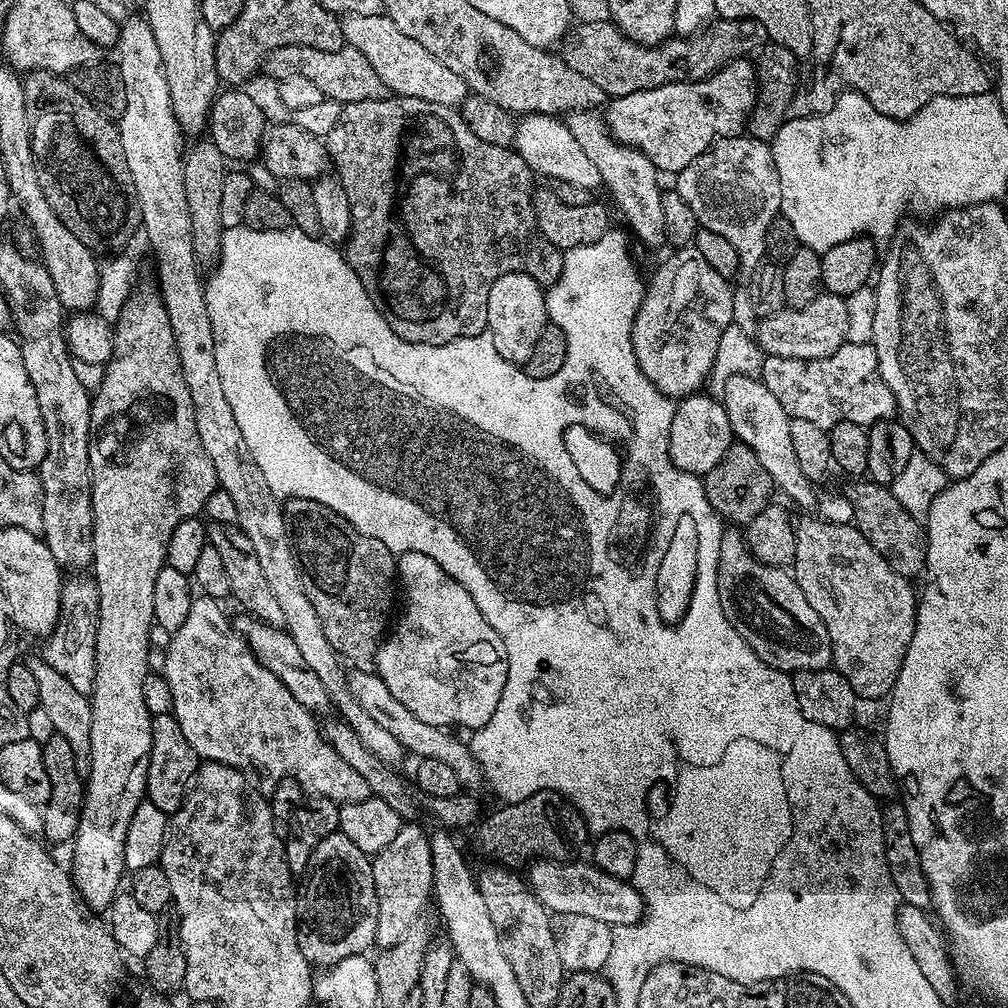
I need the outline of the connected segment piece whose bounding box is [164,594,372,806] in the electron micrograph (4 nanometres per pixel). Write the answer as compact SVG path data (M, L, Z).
M203 594L197 595L190 606L190 614L186 614L186 622L182 622L182 626L178 626L178 630L171 633L169 640L172 641L169 642L168 649L164 652L164 680L168 683L168 696L172 699L170 712L171 715L176 717L178 726L182 726L182 734L186 734L186 742L190 742L190 746L196 751L197 757L204 762L236 766L241 763L239 761L241 756L250 767L257 768L258 771L265 772L268 776L273 776L273 781L280 782L285 778L291 778L305 792L319 796L322 800L330 800L337 806L369 799L372 796L372 791L370 786L366 786L366 780L362 778L362 774L358 774L358 770L352 769L346 762L342 762L342 758L338 758L336 751L324 739L324 733L317 717L306 711L294 699L294 694L290 694L290 690L286 690L286 686L282 686L279 678L270 670L266 670L266 666L262 666L258 662L258 658L253 654L252 649L248 647L248 643L232 629L232 620L229 617L224 617L224 612L220 607L222 607L221 601L213 600L212 597Z

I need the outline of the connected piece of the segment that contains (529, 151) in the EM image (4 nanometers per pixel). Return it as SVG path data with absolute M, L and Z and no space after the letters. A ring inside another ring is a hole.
M525 115L517 123L514 150L528 163L537 177L549 176L549 181L570 182L570 186L580 186L596 190L601 187L598 166L586 158L582 146L578 146L574 134L570 134L567 123L555 115Z

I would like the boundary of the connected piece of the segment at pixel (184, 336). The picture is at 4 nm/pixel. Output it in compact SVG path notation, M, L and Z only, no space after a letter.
M133 14L121 23L116 54L118 54L116 67L119 70L119 76L122 78L122 86L124 86L125 89L126 99L126 107L123 110L123 114L118 118L117 128L119 130L119 141L122 142L122 152L126 157L126 166L130 172L132 185L135 188L136 201L139 204L141 227L144 235L146 234L146 238L157 258L156 270L158 272L158 282L160 284L160 288L158 287L158 294L163 304L166 306L167 316L170 318L171 329L174 330L176 349L178 350L179 361L182 362L183 378L186 381L186 386L189 387L191 402L194 404L195 425L198 429L198 436L202 441L202 448L205 450L207 457L210 458L210 462L212 462L214 465L217 485L220 488L226 490L226 494L229 494L230 498L233 499L234 507L237 509L238 527L240 531L246 534L246 538L250 538L250 546L254 546L254 554L258 554L258 562L262 566L262 575L264 575L266 578L266 583L269 584L270 590L272 593L274 593L274 598L276 601L278 601L278 607L282 609L282 618L284 619L283 627L286 629L288 635L294 638L294 646L298 646L299 663L305 668L314 670L314 674L318 674L318 678L322 682L322 686L326 686L326 694L329 698L331 698L333 709L335 709L335 711L338 713L339 719L350 725L350 727L354 730L354 734L358 734L358 739L362 742L362 746L366 746L366 750L368 750L370 754L374 754L374 758L378 758L378 762L382 762L386 767L393 770L399 769L399 764L403 762L404 758L406 758L406 751L401 742L398 742L398 739L394 738L393 735L389 733L389 731L384 729L384 727L378 726L377 722L374 722L374 719L370 718L370 715L366 714L365 710L362 710L362 706L360 706L358 702L354 700L354 697L352 697L352 694L350 694L350 690L347 689L347 675L345 669L340 669L340 666L342 666L341 659L338 657L337 652L331 648L330 643L326 640L326 636L322 630L322 624L320 624L318 620L317 611L314 610L313 605L306 596L306 589L303 586L302 574L299 573L299 566L297 564L297 555L292 552L292 538L289 536L288 522L284 518L281 501L273 494L273 491L270 490L270 486L267 485L266 478L263 477L262 470L259 469L258 464L254 462L252 455L249 452L249 448L246 446L245 438L242 435L242 430L239 429L238 422L235 421L233 411L230 407L230 402L227 401L225 391L222 390L220 368L217 366L216 343L214 342L213 336L213 324L212 319L209 316L208 303L205 300L203 287L204 282L202 276L200 280L200 274L198 272L198 270L200 270L200 266L193 250L193 231L190 227L189 206L186 203L184 164L182 159L184 152L184 145L182 146L182 138L184 138L184 134L180 124L177 122L176 116L173 114L173 104L170 102L169 83L166 82L164 67L161 64L161 54L158 51L158 44L154 39L153 31L150 30L148 21L144 19L144 17L138 14Z

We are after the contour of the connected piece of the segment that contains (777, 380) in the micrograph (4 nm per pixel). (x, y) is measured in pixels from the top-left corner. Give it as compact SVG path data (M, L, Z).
M845 342L841 348L834 350L834 354L817 360L765 356L759 379L764 381L766 390L770 390L774 398L778 398L778 403L782 410L786 410L788 417L793 420L814 422L814 426L825 430L843 420L871 426L880 420L893 419L897 415L896 399L878 370L878 354L872 349L871 343L852 343Z

